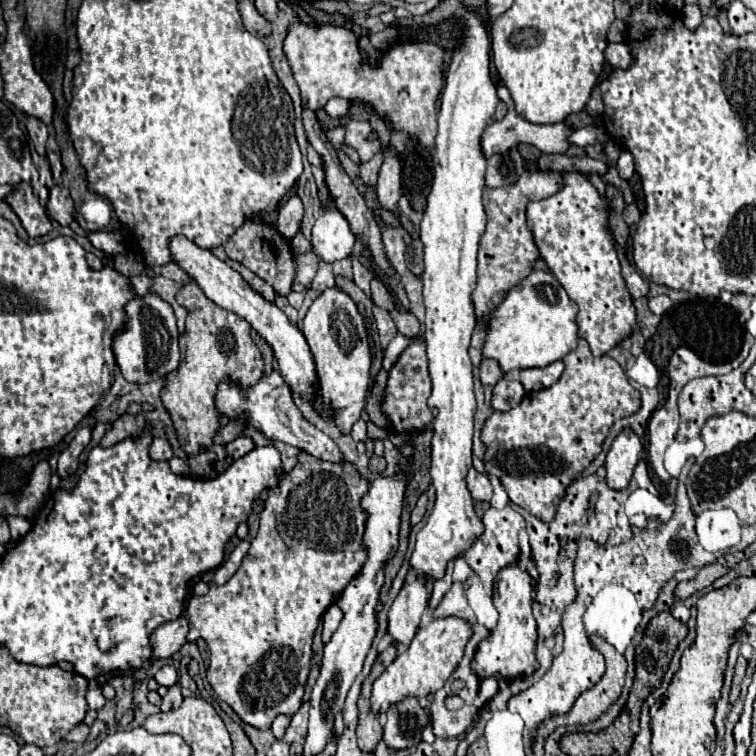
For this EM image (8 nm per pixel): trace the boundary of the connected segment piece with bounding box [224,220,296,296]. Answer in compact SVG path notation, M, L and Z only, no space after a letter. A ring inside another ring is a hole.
M246 220L244 226L236 230L236 234L224 244L226 254L230 254L230 260L236 260L250 268L256 276L266 280L276 294L286 296L292 290L292 278L294 278L294 252L290 248L290 242L284 240L276 228L262 224L258 220Z

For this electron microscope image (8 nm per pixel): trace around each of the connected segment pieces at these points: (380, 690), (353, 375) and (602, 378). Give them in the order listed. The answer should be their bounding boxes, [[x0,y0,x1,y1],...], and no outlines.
[[372,618,472,714],[302,288,370,434],[480,338,640,522]]

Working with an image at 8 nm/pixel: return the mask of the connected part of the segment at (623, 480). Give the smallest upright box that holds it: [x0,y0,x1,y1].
[606,430,642,490]

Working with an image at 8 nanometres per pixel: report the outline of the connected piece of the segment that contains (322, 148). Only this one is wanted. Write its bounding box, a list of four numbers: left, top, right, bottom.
[302,106,394,276]

